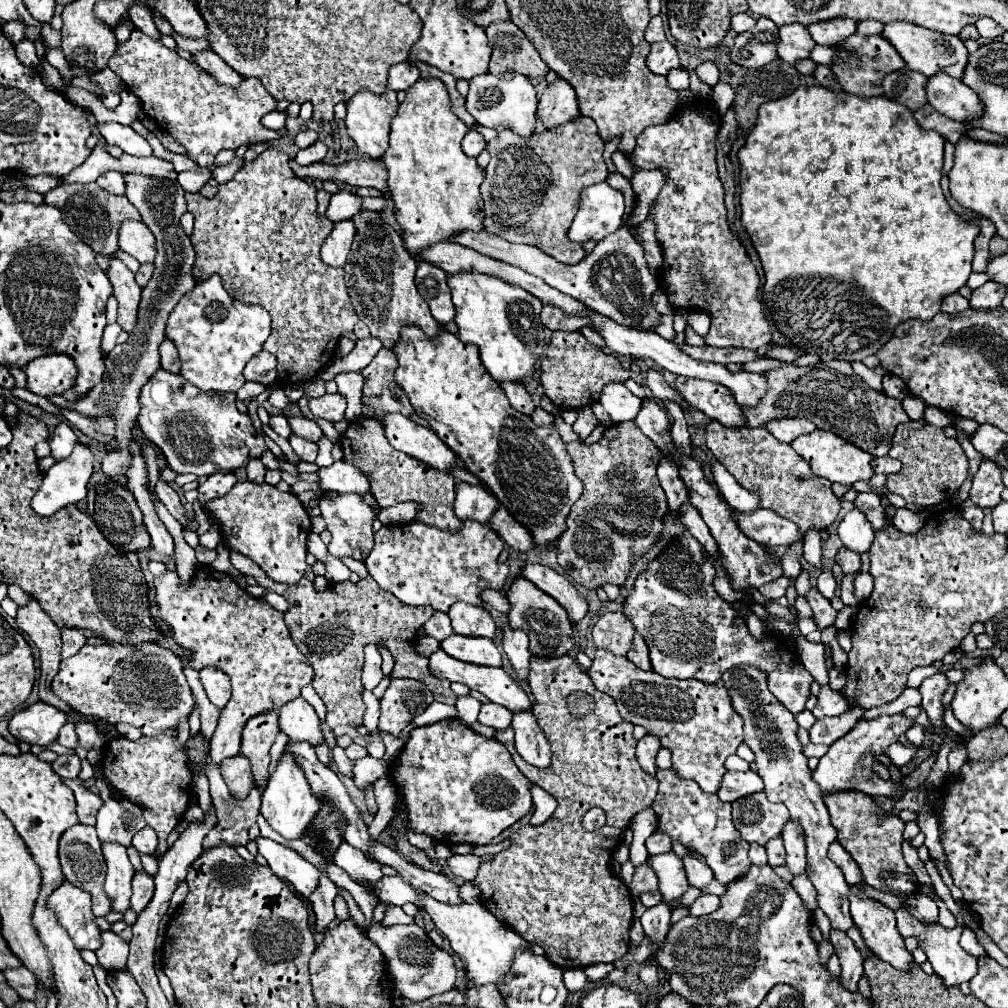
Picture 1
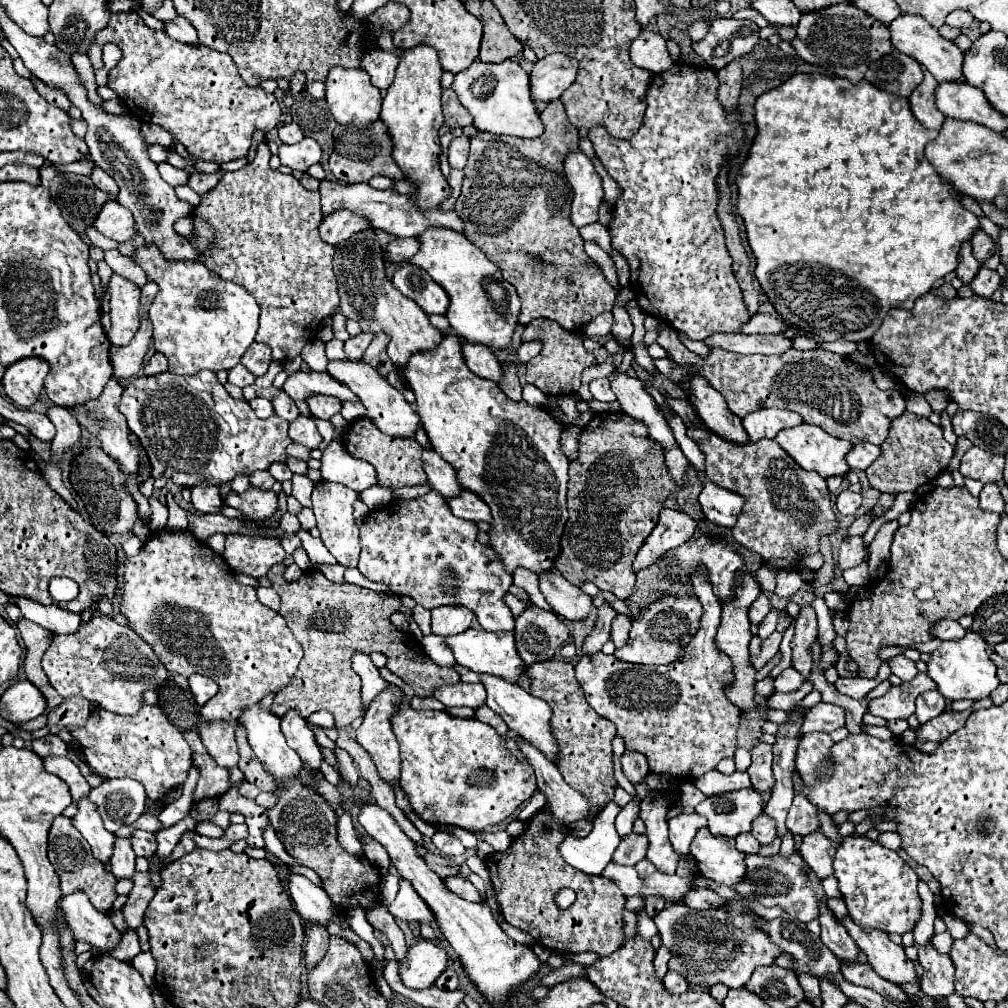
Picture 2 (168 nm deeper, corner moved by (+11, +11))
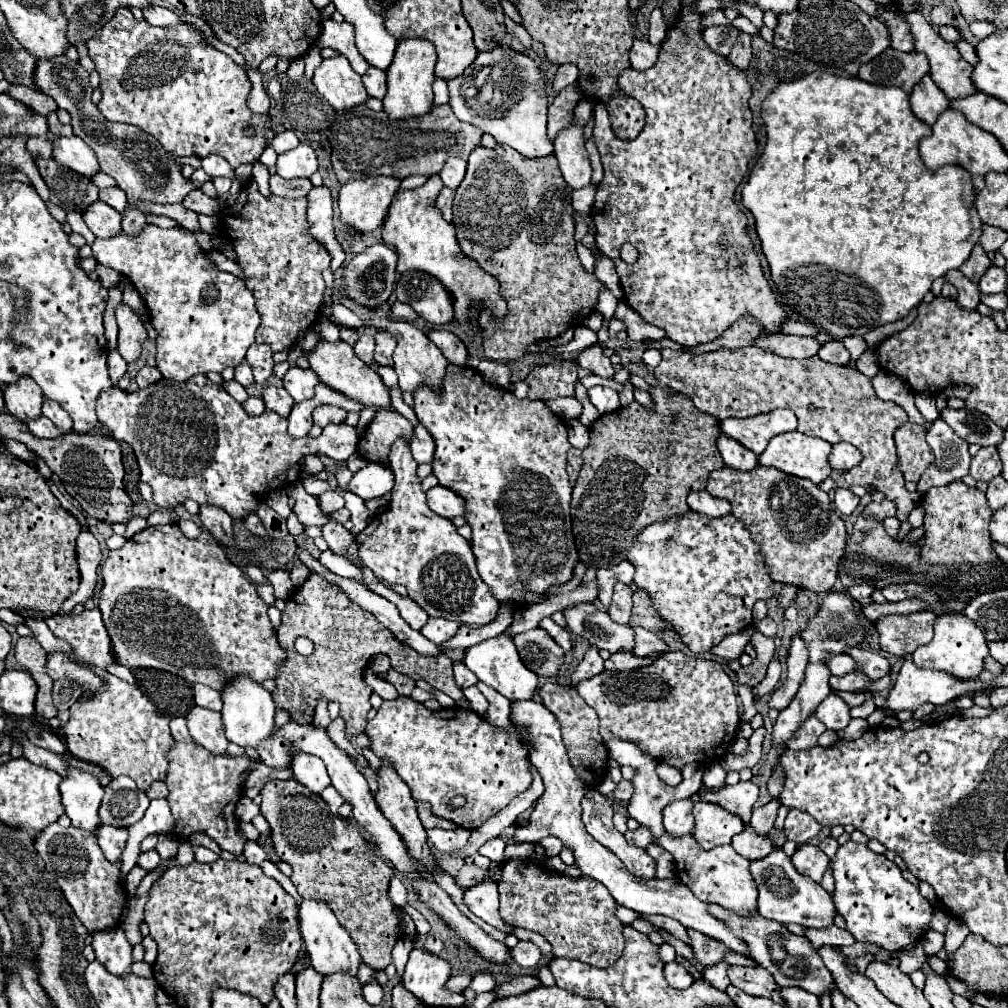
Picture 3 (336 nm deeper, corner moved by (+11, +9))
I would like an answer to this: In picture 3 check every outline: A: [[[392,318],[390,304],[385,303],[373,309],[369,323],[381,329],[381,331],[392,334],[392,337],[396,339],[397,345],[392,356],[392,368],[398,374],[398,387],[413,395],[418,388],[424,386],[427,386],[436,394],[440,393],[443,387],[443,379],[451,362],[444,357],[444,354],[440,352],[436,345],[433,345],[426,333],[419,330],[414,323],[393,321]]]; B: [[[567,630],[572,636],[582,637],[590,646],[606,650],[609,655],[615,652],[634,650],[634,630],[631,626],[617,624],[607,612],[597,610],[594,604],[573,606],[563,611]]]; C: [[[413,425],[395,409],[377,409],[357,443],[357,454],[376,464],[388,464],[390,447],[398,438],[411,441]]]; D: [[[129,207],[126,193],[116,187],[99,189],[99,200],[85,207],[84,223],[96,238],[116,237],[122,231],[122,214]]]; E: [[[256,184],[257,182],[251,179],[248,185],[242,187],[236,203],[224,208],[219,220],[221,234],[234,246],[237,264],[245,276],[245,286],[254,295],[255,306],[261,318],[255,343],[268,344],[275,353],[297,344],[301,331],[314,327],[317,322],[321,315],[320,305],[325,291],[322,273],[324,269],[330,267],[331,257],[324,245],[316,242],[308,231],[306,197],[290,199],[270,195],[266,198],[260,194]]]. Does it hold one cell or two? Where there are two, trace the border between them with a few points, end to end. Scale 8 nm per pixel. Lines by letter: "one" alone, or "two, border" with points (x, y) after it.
A: one
B: one
C: one
D: two, border (99, 198), (109, 205), (120, 213)
E: one

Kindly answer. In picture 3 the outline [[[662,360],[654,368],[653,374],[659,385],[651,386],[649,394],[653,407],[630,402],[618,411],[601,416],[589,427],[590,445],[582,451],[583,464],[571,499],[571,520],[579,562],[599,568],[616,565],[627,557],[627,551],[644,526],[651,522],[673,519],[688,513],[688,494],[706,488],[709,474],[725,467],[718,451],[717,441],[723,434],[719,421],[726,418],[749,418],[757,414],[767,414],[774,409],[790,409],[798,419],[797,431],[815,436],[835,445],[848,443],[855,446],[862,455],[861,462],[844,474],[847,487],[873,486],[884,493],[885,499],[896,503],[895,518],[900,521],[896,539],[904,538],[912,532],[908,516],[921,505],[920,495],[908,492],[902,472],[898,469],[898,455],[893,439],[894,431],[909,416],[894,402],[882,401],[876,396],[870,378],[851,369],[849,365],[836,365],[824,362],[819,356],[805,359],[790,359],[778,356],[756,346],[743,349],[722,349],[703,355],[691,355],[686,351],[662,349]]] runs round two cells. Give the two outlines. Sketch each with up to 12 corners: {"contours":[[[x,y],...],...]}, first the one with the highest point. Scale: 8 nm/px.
{"contours":[[[756,346],[662,349],[653,374],[698,410],[790,409],[797,431],[862,455],[847,487],[921,505],[893,439],[909,416],[870,378]],[[651,386],[601,414],[571,499],[579,562],[623,561],[725,467],[715,416]]]}

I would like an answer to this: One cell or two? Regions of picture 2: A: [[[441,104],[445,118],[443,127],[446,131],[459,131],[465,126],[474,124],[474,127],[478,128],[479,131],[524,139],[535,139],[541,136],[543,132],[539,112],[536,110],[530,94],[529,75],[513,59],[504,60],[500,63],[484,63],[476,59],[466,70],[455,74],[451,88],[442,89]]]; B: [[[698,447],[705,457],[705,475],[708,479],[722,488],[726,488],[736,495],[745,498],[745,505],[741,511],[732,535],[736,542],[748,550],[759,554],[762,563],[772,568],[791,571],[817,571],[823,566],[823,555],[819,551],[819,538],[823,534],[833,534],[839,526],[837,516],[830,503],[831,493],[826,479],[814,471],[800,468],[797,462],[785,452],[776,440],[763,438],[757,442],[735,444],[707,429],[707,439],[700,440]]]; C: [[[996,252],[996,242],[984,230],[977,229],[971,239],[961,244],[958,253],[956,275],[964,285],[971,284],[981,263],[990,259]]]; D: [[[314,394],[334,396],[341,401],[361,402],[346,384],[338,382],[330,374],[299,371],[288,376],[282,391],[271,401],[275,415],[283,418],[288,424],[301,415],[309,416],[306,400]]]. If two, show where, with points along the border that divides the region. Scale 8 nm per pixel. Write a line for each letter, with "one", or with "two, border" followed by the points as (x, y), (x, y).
A: two, border (451, 87), (459, 103), (471, 115), (473, 123)
B: one
C: two, border (971, 239), (971, 254), (980, 263)
D: two, border (282, 391), (285, 391), (292, 398), (301, 414)

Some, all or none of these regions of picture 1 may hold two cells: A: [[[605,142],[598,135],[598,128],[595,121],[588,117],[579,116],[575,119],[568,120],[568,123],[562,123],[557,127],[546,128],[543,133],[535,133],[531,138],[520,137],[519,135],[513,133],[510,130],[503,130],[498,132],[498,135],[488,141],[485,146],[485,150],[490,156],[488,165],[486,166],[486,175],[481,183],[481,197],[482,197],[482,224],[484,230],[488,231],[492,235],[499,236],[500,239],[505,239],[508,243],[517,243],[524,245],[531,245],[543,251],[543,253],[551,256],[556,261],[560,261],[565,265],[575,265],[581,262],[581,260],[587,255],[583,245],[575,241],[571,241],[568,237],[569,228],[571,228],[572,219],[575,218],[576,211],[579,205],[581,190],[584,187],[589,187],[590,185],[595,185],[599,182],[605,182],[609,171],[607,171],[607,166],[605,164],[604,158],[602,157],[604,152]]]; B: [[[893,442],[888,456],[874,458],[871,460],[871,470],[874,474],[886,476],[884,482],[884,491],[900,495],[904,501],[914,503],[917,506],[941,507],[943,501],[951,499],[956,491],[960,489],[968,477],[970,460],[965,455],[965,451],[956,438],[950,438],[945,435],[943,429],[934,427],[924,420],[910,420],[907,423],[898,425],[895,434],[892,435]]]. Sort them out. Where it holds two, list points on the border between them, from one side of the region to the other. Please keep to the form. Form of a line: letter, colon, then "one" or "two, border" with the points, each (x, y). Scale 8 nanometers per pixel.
A: one
B: two, border (888, 456), (896, 458), (900, 463), (900, 468), (897, 472), (886, 476)

